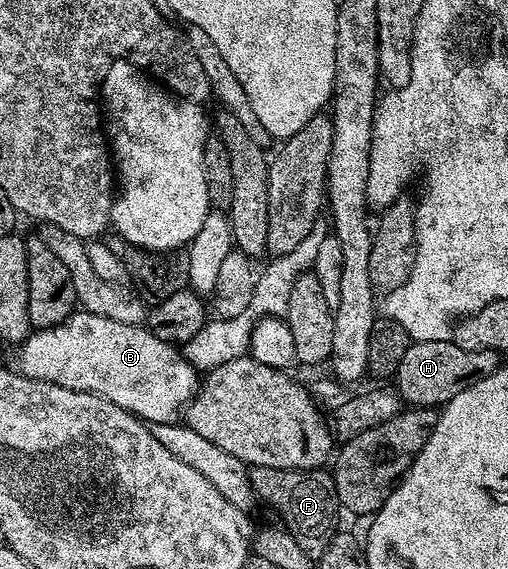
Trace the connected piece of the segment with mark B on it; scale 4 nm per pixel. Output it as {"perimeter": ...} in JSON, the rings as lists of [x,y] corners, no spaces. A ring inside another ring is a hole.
{"perimeter":[[[85,311],[71,313],[67,321],[51,329],[31,332],[21,342],[19,349],[22,350],[18,353],[17,368],[24,376],[56,383],[72,391],[95,393],[147,423],[168,425],[177,422],[200,388],[199,370],[190,365],[175,346],[156,339],[156,335],[152,335],[149,328],[116,323],[112,319],[104,319]]]}

